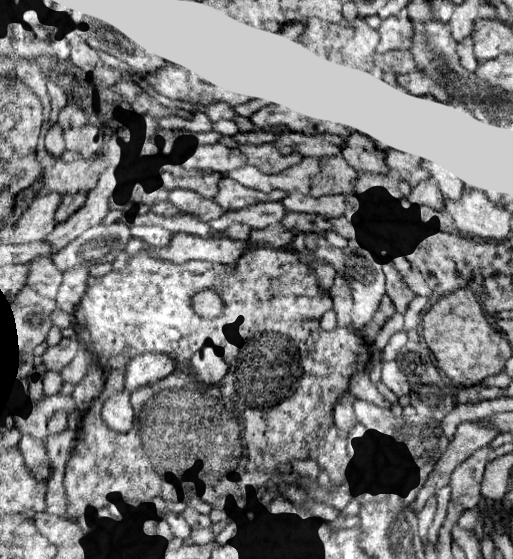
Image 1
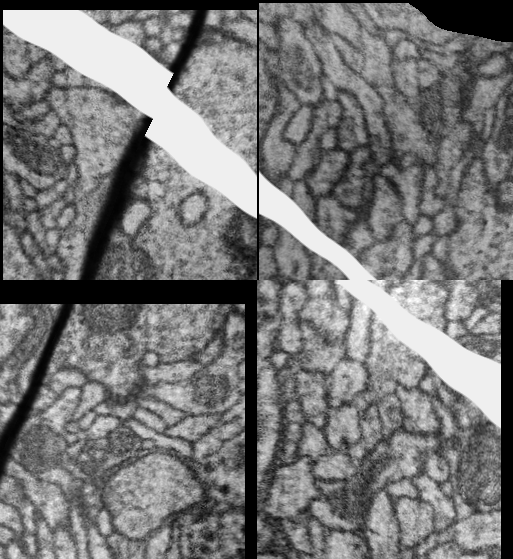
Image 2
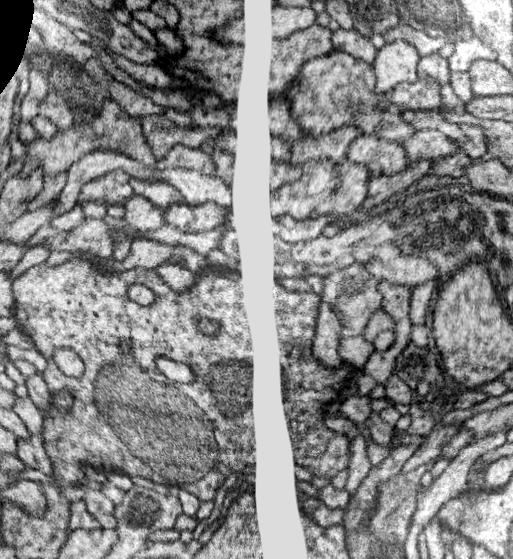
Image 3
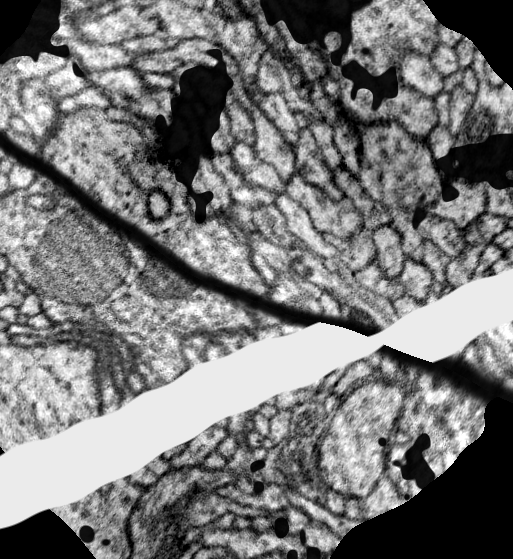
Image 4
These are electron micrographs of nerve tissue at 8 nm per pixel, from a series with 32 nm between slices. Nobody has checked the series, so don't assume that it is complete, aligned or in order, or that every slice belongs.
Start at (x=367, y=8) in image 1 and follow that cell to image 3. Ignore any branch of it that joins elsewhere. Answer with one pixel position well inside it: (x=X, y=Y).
(x=373, y=6)

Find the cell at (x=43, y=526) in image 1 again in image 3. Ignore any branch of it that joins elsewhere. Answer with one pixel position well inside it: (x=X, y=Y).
(x=34, y=538)

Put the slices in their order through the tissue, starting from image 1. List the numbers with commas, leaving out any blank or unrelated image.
1, 2, 4, 3

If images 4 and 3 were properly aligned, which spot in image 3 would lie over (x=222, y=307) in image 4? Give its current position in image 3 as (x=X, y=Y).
(x=322, y=374)

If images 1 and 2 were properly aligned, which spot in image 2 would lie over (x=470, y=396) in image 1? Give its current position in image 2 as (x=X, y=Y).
(x=90, y=497)

